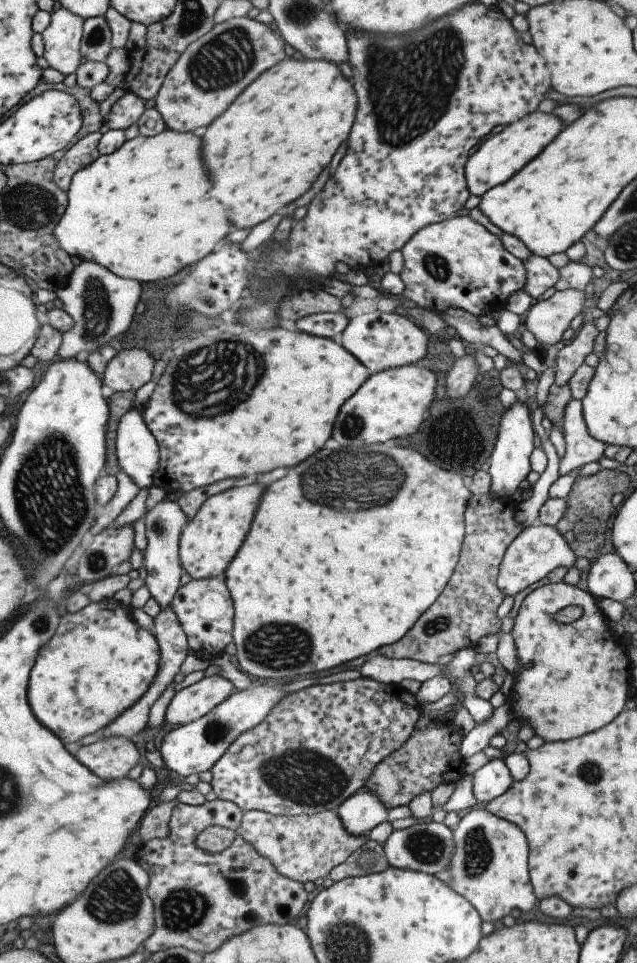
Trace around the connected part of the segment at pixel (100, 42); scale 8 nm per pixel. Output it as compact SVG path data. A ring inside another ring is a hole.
M102 16L87 17L82 24L80 55L87 61L103 63L111 52L111 31Z

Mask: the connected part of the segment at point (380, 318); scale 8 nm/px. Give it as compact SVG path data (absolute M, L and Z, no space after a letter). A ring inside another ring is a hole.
M375 309L370 313L351 317L341 333L341 346L352 354L369 372L410 365L425 356L427 334L411 319L396 313Z

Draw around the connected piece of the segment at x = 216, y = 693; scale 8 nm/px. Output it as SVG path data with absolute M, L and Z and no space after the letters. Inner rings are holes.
M219 675L203 677L175 691L164 713L164 720L178 725L193 722L234 692L234 686Z

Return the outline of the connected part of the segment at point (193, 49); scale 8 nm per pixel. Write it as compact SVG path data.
M252 15L213 25L209 32L187 45L154 96L166 128L178 133L204 130L261 72L285 58L283 46L285 42L277 30L255 21Z

